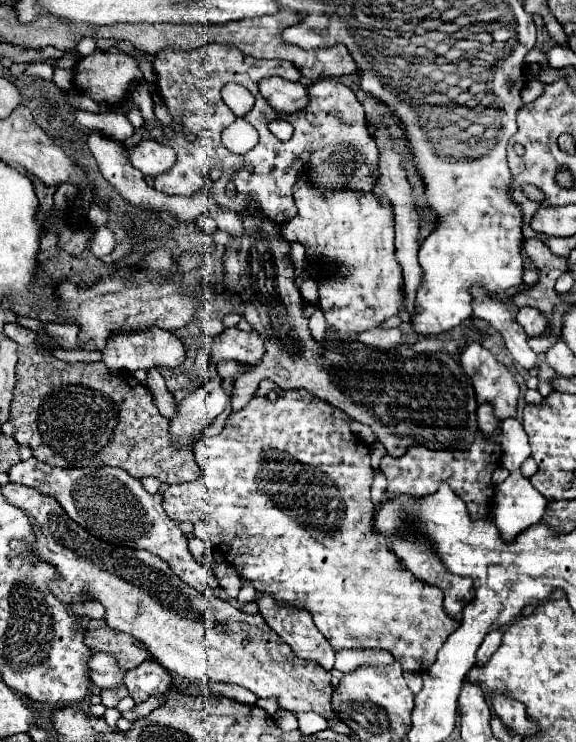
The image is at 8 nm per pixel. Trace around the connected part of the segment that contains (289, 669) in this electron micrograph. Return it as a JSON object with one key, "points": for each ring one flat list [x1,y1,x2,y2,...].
{"points":[[1,485,5,497,21,507,33,523,33,531,37,535,37,559,47,561,57,567,61,581,53,581,51,591,59,597,59,601,65,603,77,603,83,597,83,589,89,591,89,595,103,603,105,607,105,621,113,631,123,631,137,641,143,641,149,653,171,673,177,673,183,679,189,681,219,681,219,683,235,683,249,691,253,691,261,699,277,699,281,709,289,709,293,713,305,713,315,711,323,715,325,719,333,721,337,719,335,709,331,705,331,673,325,671,315,661,299,659,291,647,277,635,273,629,263,621,263,617,245,613,237,607,233,607,229,601,223,601,221,597,207,597,199,589,187,585,183,579,179,579,171,567,159,559,157,555,143,551,143,549,131,549,131,547,117,547,105,541,99,541,91,533,87,533,83,527,79,527,67,513,61,509,61,505,47,495,41,495,39,491,23,485]]}

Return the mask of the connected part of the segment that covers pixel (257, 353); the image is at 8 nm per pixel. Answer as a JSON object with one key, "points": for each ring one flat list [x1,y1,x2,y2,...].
{"points":[[237,327,225,329,221,335,211,339,211,343,213,343,211,355,213,363,235,359,247,365,257,365,265,355,265,341,255,329,251,331,241,331]]}

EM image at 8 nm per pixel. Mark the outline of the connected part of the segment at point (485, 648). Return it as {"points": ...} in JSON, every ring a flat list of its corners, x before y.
{"points":[[501,631,487,633,483,643,481,643,481,647,479,647,479,651,477,651,477,665,479,667,485,665,491,659,491,655,499,649,499,645,501,645]]}

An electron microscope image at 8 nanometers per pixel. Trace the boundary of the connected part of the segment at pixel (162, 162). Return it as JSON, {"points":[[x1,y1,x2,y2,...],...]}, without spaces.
{"points":[[143,139,135,147,127,149,127,155,135,169,151,177,157,177,175,163,175,151,167,145,157,143,155,139]]}

